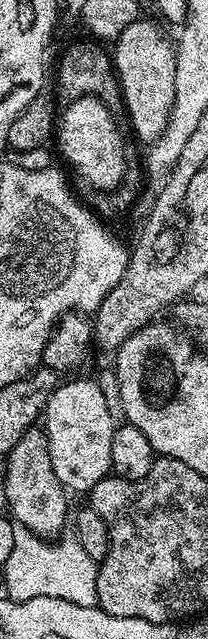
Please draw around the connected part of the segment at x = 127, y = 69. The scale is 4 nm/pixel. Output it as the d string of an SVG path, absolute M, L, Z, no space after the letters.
M141 18L130 22L126 30L114 42L114 63L116 73L122 86L124 105L128 111L127 123L132 123L136 136L151 146L164 133L168 125L168 112L174 106L174 74L176 73L176 49L171 43L164 41L164 32L152 20Z

